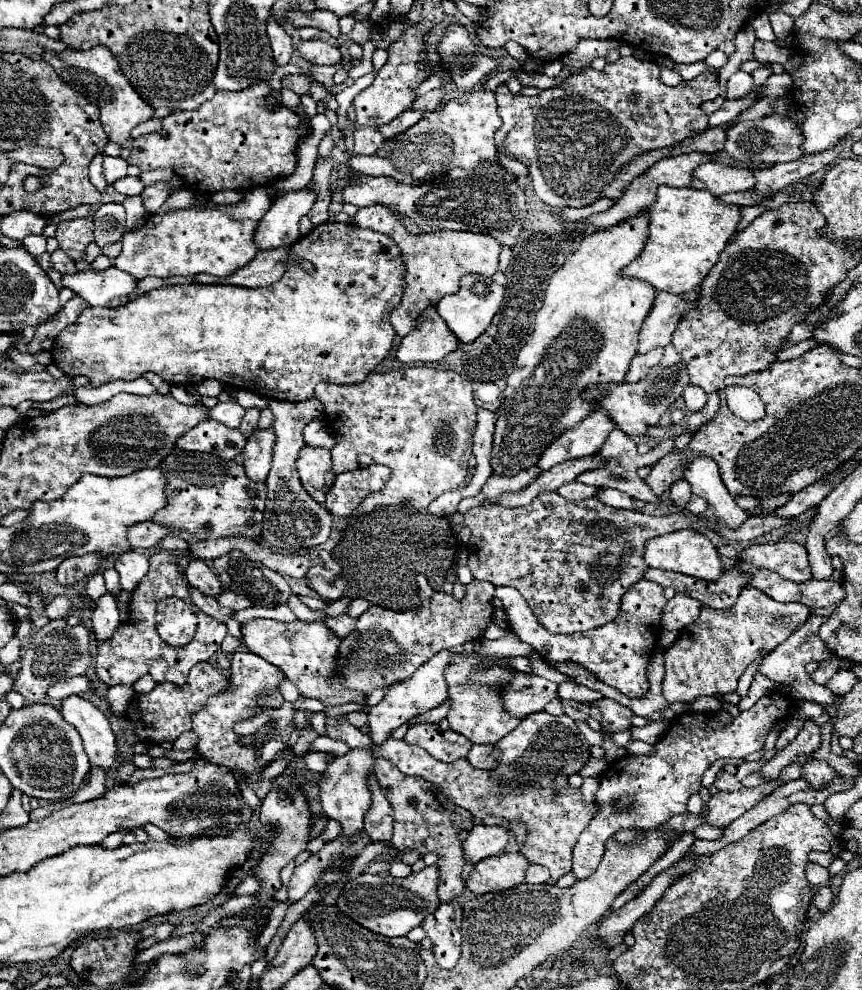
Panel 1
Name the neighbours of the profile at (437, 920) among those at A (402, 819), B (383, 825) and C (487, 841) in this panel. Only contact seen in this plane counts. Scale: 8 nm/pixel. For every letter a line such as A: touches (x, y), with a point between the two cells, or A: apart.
A: touches (447, 901)
B: apart
C: apart

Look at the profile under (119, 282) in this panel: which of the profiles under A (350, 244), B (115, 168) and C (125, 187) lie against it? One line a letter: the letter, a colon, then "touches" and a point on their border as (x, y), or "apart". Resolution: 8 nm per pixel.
A: touches (98, 305)
B: apart
C: apart

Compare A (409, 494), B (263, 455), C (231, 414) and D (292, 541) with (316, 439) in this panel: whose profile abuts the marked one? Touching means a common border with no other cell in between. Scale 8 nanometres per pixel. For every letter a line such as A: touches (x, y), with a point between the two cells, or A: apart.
A: touches (331, 432)
B: apart
C: apart
D: touches (305, 425)

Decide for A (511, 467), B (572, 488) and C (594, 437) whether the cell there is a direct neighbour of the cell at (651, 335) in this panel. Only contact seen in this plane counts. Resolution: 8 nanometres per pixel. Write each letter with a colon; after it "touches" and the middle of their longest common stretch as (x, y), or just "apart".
A: touches (643, 322)
B: apart
C: apart

